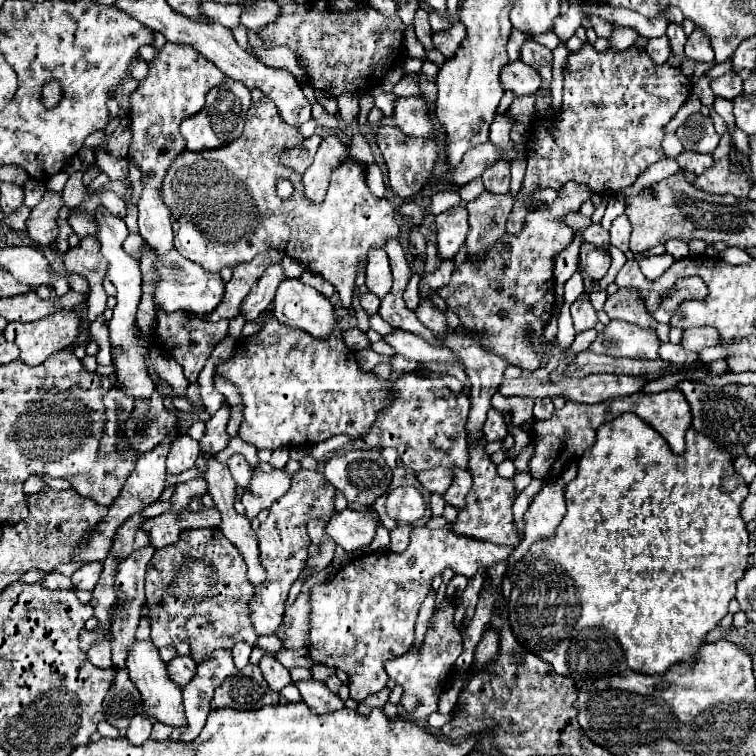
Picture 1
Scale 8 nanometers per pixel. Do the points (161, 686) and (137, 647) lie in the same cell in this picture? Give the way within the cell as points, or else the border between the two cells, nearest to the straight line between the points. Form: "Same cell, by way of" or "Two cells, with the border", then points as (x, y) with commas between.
Same cell, by way of (157, 677)

